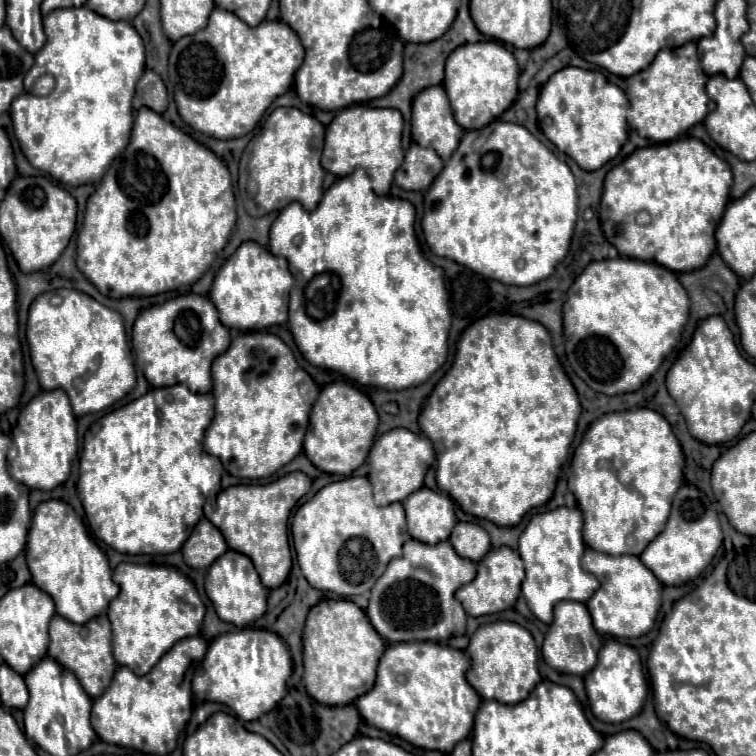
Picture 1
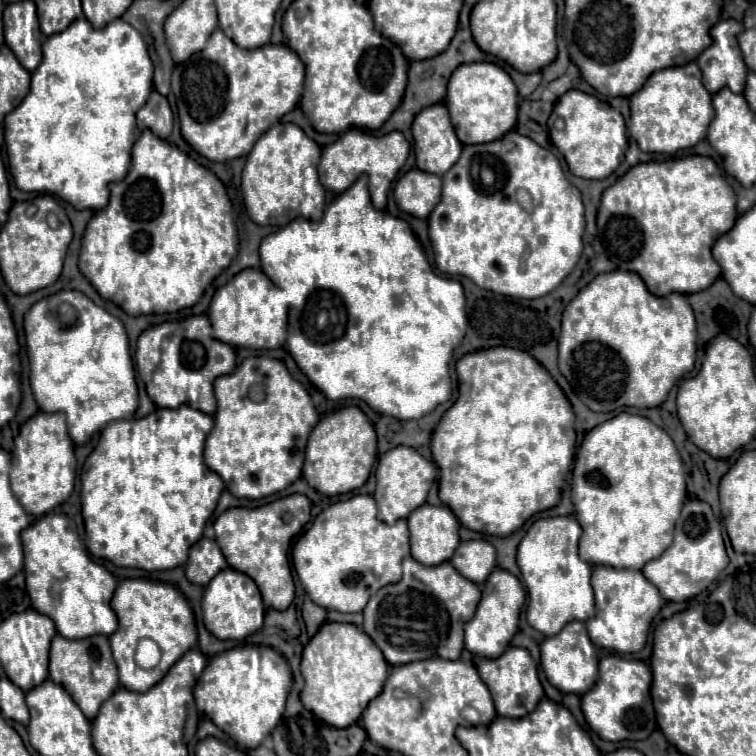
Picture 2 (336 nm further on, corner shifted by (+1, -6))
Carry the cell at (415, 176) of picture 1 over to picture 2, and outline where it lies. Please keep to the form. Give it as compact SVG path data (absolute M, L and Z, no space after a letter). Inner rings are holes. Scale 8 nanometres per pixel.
M418 168L406 172L394 188L396 204L402 212L426 220L430 210L440 202L442 180L436 174L426 174Z

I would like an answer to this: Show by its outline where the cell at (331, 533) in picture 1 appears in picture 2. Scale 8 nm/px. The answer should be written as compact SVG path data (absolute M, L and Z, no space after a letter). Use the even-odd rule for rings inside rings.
M362 494L352 496L348 500L340 500L328 506L324 512L320 512L312 522L312 526L298 538L292 550L294 568L310 600L318 602L318 606L322 608L330 608L338 612L362 612L370 596L374 596L382 586L390 582L398 582L398 578L402 578L402 560L406 556L410 556L406 520L398 520L394 526L380 522L376 518L374 498Z

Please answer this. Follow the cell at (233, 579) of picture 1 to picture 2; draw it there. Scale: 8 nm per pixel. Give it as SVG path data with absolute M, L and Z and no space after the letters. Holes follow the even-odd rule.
M230 568L218 572L204 592L202 620L208 632L214 634L218 640L242 640L260 630L264 620L264 604L254 580Z

